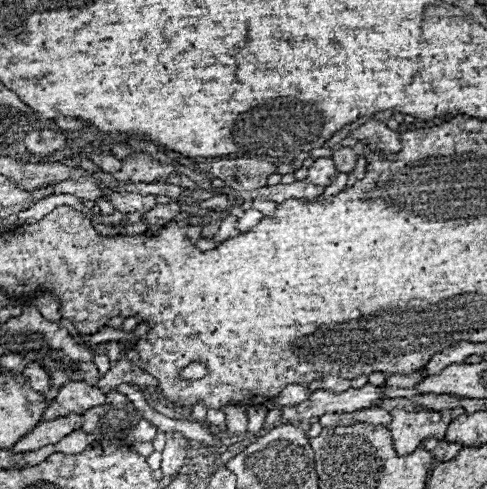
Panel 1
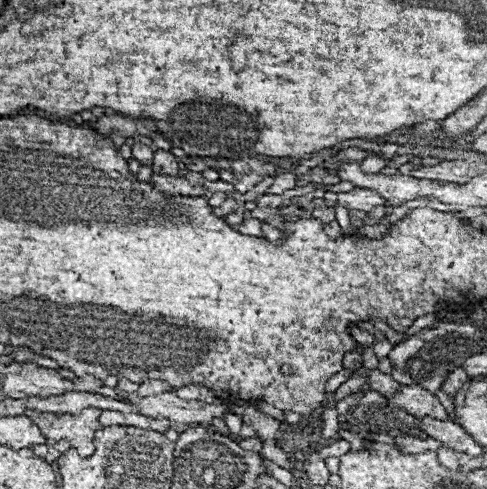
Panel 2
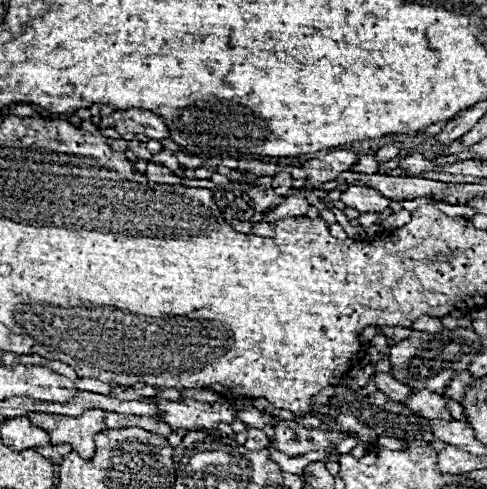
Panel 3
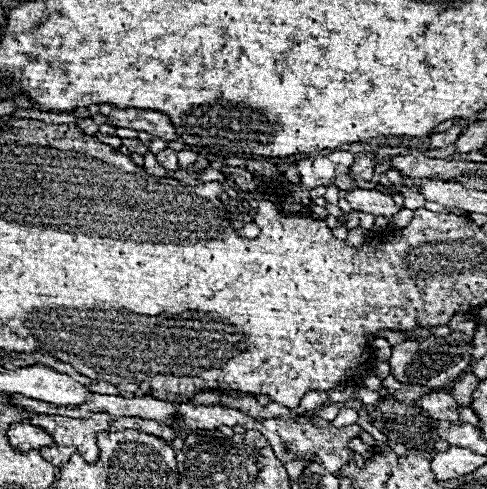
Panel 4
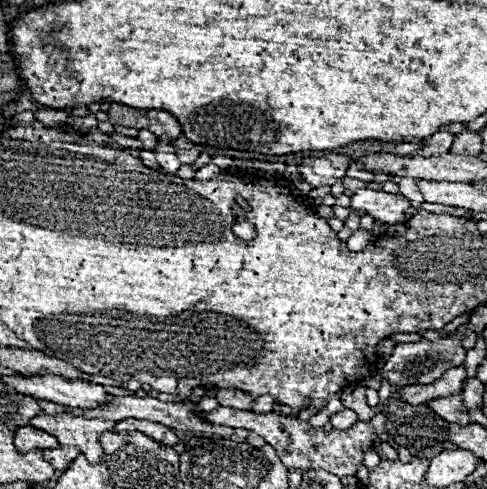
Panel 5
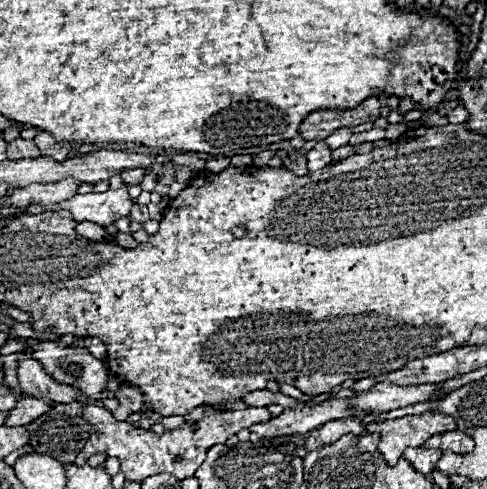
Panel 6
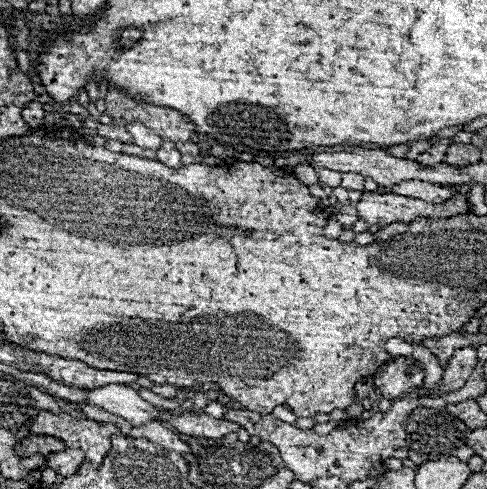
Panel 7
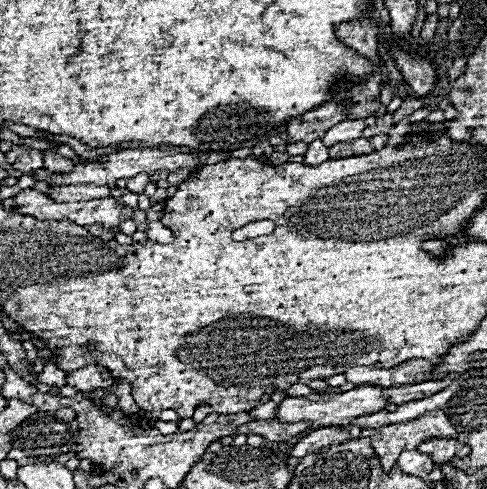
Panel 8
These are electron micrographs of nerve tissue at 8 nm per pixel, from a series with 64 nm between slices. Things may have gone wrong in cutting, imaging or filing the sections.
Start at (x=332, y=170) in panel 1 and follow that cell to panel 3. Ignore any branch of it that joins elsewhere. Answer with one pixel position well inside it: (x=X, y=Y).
(x=166, y=159)

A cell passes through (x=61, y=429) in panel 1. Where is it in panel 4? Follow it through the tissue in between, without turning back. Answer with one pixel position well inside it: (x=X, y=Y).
(x=465, y=436)

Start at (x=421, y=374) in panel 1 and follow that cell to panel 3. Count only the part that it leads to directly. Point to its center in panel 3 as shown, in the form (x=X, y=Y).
(x=84, y=384)

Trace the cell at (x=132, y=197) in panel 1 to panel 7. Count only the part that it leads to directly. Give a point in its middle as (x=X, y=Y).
(x=379, y=209)

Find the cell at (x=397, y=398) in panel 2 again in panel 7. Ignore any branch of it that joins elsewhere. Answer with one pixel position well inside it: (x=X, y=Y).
(x=468, y=411)

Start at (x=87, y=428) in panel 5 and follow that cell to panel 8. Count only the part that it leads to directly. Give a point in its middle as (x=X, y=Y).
(x=388, y=442)

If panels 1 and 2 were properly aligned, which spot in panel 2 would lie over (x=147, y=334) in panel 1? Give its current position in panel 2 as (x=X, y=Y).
(x=339, y=334)

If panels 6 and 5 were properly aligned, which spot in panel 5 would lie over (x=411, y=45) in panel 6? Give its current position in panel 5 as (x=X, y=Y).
(x=75, y=45)

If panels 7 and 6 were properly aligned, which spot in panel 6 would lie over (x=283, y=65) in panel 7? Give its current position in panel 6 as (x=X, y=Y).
(x=203, y=65)

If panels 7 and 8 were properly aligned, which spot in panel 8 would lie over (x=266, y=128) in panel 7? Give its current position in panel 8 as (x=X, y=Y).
(x=220, y=128)

